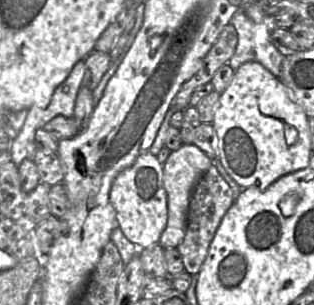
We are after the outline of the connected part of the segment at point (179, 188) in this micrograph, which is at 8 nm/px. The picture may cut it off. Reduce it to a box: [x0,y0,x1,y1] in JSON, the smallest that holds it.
[159,144,213,248]

